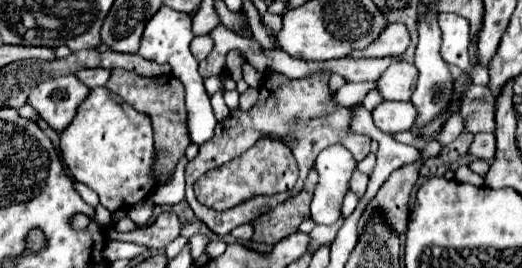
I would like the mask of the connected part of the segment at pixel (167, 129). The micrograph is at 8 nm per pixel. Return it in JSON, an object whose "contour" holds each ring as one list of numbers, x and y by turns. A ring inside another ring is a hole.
{"contour":[[111,70,111,78,105,84,107,90,121,96,129,106,135,110,147,114,151,118,153,132,155,132,155,148,157,148,157,160,155,160,155,176,157,182,165,184,175,170,175,164,181,156,185,156,185,148,191,142,187,134,187,112,185,112,185,90,183,84,173,76,165,74,159,78,145,78,135,76,135,72,127,70]]}

